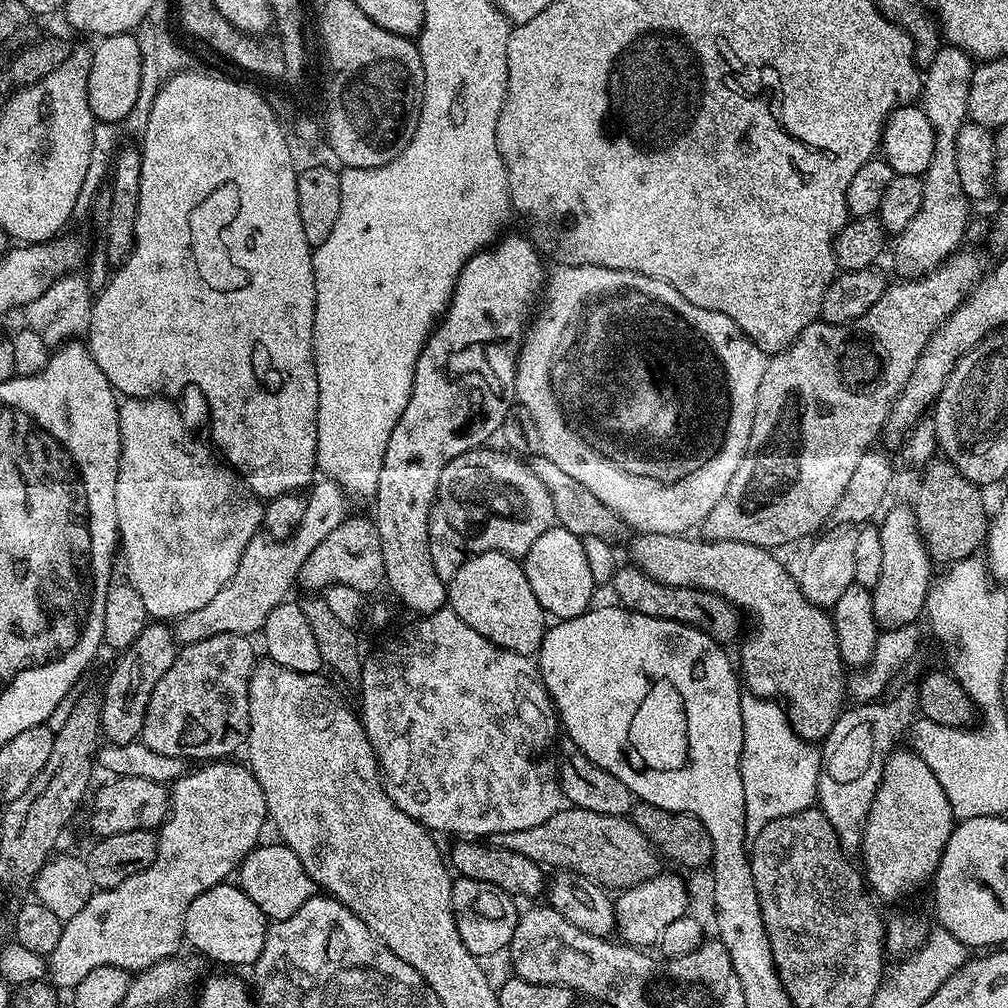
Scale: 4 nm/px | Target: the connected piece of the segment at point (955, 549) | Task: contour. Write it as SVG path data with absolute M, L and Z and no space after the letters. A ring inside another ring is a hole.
M940 458L930 462L922 474L912 509L928 555L943 566L973 557L977 548L981 549L985 543L990 521L981 494L983 491L951 463Z

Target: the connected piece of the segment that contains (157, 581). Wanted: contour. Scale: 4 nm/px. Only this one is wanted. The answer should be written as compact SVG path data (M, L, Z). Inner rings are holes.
M190 387L184 389L183 400L184 416L172 405L175 403L171 399L162 396L124 398L118 404L120 409L118 414L120 457L118 458L118 482L114 482L114 514L116 515L118 544L122 549L122 560L124 556L125 562L128 563L126 571L130 582L134 586L134 590L138 590L138 594L142 594L142 606L146 606L149 617L156 622L172 622L181 616L190 614L190 610L198 610L200 607L206 606L206 602L210 602L210 598L214 598L214 594L218 594L218 590L222 590L222 586L226 586L226 582L230 582L234 578L234 570L238 570L238 562L242 562L242 550L246 550L246 546L250 546L250 542L261 531L264 522L264 504L261 497L255 496L240 477L240 473L229 467L227 463L221 462L217 453L207 443L204 445L192 433L192 428L188 425L200 424L203 420L205 423L206 417L209 415L208 401L198 389Z

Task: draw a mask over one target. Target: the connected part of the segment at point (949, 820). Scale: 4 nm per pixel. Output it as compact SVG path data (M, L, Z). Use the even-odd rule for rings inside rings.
M897 747L884 761L884 773L864 823L862 837L864 868L862 864L862 872L866 877L867 887L881 901L882 899L904 900L907 896L914 895L924 883L925 887L935 877L936 867L946 850L946 842L954 827L952 800L946 798L946 790L942 790L942 782L934 778L934 770L930 770L930 766L922 762L918 753L907 747L904 748Z

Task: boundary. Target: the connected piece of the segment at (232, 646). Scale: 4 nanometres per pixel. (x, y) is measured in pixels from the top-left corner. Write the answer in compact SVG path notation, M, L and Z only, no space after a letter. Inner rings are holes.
M214 634L214 638L202 638L202 642L194 642L193 644L185 644L177 651L174 662L170 666L170 670L166 670L166 674L162 674L162 678L158 678L158 682L154 686L154 694L150 694L150 706L146 706L146 722L140 731L140 740L146 747L158 754L166 756L183 757L185 761L191 762L211 762L213 760L222 760L225 758L235 757L235 752L245 747L248 742L248 727L250 726L250 698L248 697L248 687L250 686L250 678L252 677L252 669L258 663L258 655L252 649L253 641L246 636L238 634Z

